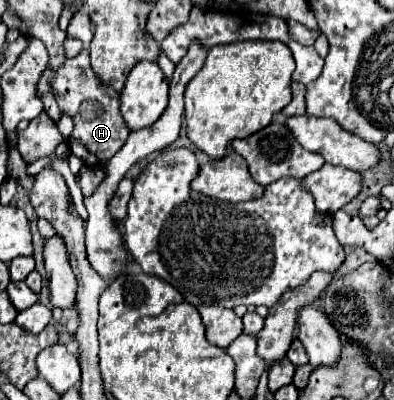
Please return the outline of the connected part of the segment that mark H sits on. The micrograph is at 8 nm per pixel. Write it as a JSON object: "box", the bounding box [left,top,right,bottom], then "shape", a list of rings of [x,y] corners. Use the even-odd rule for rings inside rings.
{"box":[53,49,129,167],"shape":[[[83,49],[77,57],[67,59],[65,65],[55,73],[53,93],[63,113],[71,115],[75,121],[75,129],[69,137],[69,149],[75,157],[91,167],[105,165],[125,143],[129,129],[119,111],[119,93],[115,89],[103,87],[95,77],[89,65],[89,53]]]}

